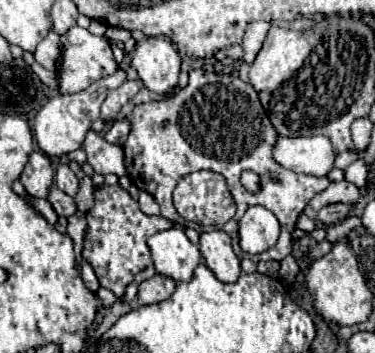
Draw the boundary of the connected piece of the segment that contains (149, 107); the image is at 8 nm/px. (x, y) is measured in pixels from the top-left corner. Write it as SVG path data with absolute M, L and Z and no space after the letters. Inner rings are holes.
M194 69L190 71L190 81L180 93L166 101L150 101L134 105L132 113L128 115L130 135L124 143L124 163L132 183L140 189L150 193L166 217L172 223L186 225L188 223L176 213L172 205L172 189L176 183L192 171L210 169L222 173L226 183L236 201L236 215L224 223L220 229L232 237L234 253L240 260L250 258L252 261L282 261L286 255L292 253L292 231L296 227L298 215L310 203L310 199L322 193L330 181L328 177L312 177L312 175L298 175L294 171L282 169L272 159L272 147L278 139L266 111L262 109L258 95L250 83L240 81L236 75L220 75L214 71ZM250 169L260 175L262 191L248 193L240 185L240 173ZM262 205L270 209L282 225L278 243L258 255L244 253L238 243L238 221L248 207Z

